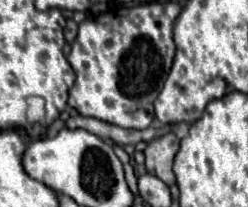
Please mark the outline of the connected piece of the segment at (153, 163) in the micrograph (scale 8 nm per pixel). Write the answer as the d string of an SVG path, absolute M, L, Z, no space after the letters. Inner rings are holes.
M168 131L166 135L150 141L148 147L144 149L148 173L160 177L166 185L174 185L176 181L172 173L172 163L178 149L180 149L180 139L176 137L174 131Z

